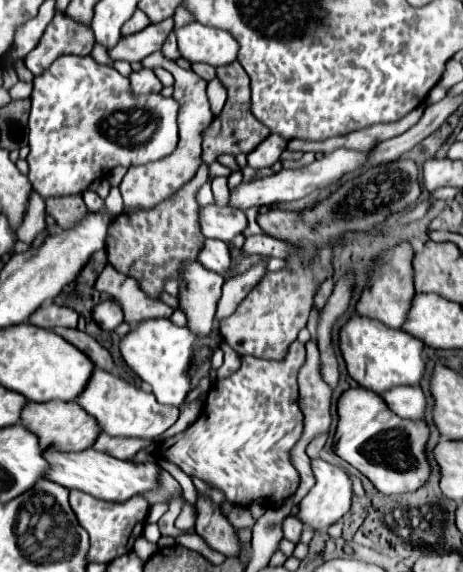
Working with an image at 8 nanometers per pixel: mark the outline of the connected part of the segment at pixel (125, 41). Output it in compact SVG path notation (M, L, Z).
M166 18L158 24L150 24L150 26L146 26L146 30L142 30L138 34L124 36L108 54L112 60L140 62L146 56L150 56L162 48L162 44L166 42L172 28L174 28L172 18Z

